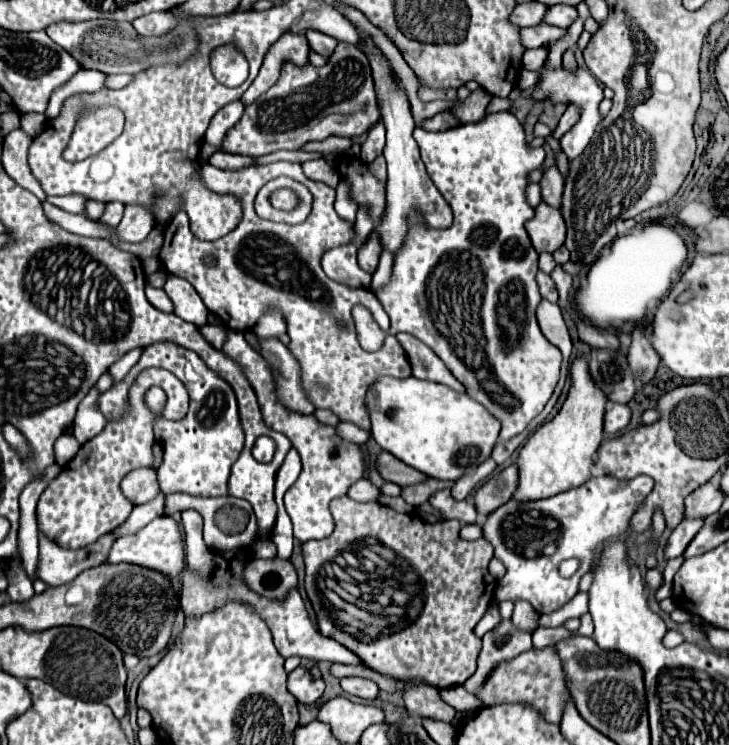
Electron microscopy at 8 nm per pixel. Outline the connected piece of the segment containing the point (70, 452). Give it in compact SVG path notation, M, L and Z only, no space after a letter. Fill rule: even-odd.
M62 434L56 444L54 444L54 452L56 452L56 462L60 466L64 466L68 460L72 460L72 456L80 450L80 442L74 440L72 434Z

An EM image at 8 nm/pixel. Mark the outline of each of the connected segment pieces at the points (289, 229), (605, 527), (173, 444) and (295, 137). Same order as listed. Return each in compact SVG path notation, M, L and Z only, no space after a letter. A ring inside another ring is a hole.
M274 162L266 166L228 170L228 180L222 180L222 192L242 196L244 218L236 226L236 230L232 230L226 238L214 242L198 240L188 228L188 214L184 210L178 210L164 230L164 246L160 252L162 266L170 274L191 282L202 302L206 302L206 308L218 314L228 330L252 330L260 316L264 316L264 312L278 308L288 326L288 348L300 364L302 386L309 400L316 408L332 410L340 416L340 420L350 420L360 428L370 430L366 392L382 376L408 378L412 372L404 348L400 346L396 336L388 334L390 320L380 300L376 300L376 294L366 288L350 288L334 282L320 270L320 258L326 250L348 244L354 238L352 224L348 226L348 222L344 222L334 210L334 190L324 182L312 182L310 178L306 178L300 164ZM278 188L292 188L300 196L300 206L290 212L272 208L270 194ZM208 255L214 257L212 266L205 266L204 259ZM356 304L368 308L372 318L386 332L384 344L376 352L362 350L358 342L352 318L352 308ZM338 322L344 322L346 328L340 328Z
M596 476L586 484L544 500L508 500L486 516L484 538L494 546L494 556L506 566L506 598L526 600L538 614L562 608L578 592L580 578L592 568L602 548L626 534L630 516L654 488L648 476L620 482L612 476ZM566 558L580 558L582 566L572 578L562 578L558 566Z
M172 342L150 344L148 348L144 348L140 360L132 366L126 378L100 396L98 404L102 414L106 418L122 416L128 404L128 388L132 386L136 376L150 366L170 370L174 376L182 380L182 384L188 388L190 394L190 410L186 418L170 422L158 416L154 422L156 442L164 450L164 460L162 466L158 468L158 482L162 492L164 494L188 492L192 496L200 496L200 494L226 496L230 468L244 448L244 432L238 420L238 402L236 402L236 394L232 392L232 386L222 376L216 376L216 372L212 372L204 364L204 360L200 360L192 350Z
M340 42L334 50L334 54L328 58L328 62L322 68L316 68L312 64L296 66L292 62L286 62L286 78L278 78L278 82L260 96L252 106L246 106L242 120L232 128L224 140L224 152L230 154L242 154L242 156L264 156L276 150L300 150L306 142L314 140L326 140L328 136L362 136L366 134L380 118L378 104L376 104L376 92L374 92L374 80L372 80L372 68L368 56L354 44Z

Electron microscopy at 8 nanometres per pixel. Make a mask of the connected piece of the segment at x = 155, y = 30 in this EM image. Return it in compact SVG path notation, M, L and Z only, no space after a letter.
M152 12L136 18L132 24L142 36L160 36L174 26L174 18L170 12Z

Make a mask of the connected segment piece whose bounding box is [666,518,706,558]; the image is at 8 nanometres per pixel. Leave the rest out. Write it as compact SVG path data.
M684 518L672 532L668 544L666 544L666 558L682 556L686 546L692 542L696 532L702 528L706 518Z

